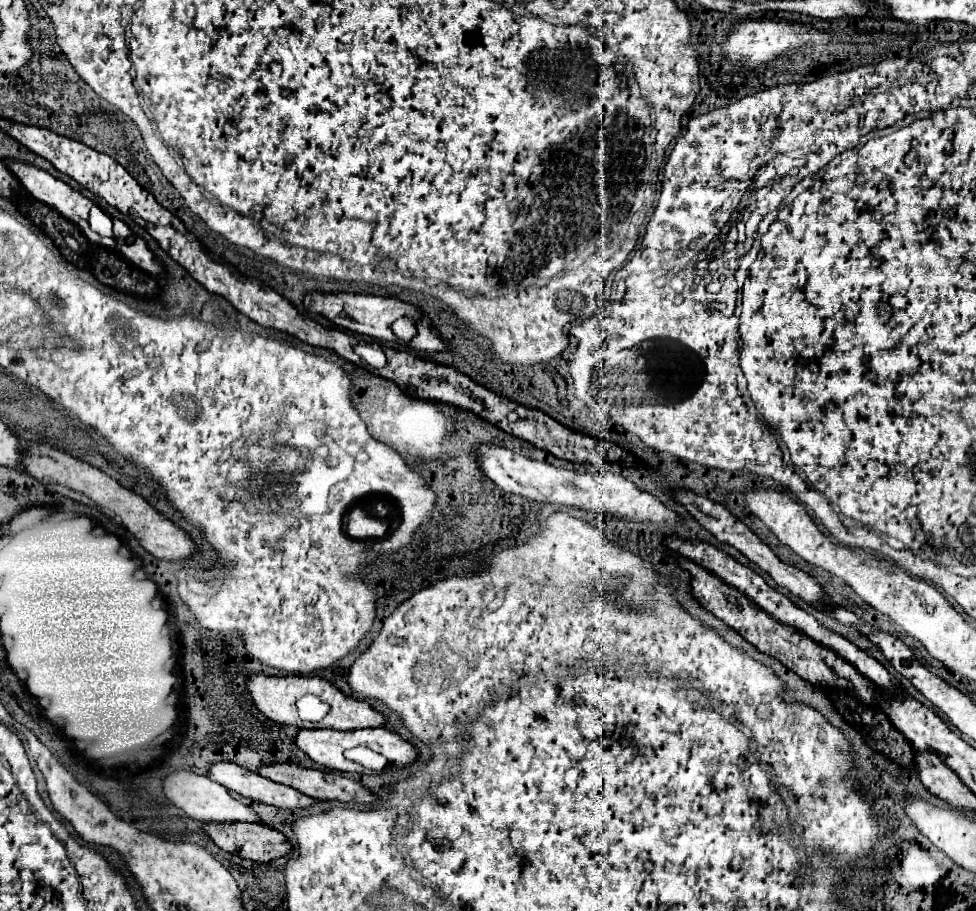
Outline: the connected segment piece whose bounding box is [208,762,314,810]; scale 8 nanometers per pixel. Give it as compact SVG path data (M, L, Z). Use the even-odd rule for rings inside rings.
M218 762L210 764L208 768L208 778L216 780L224 788L238 792L244 798L256 800L256 802L266 802L278 808L304 808L310 806L314 800L308 796L302 796L298 790L272 782L268 778L262 778L256 772L250 772L246 768L240 768L238 764L228 764L228 762Z

